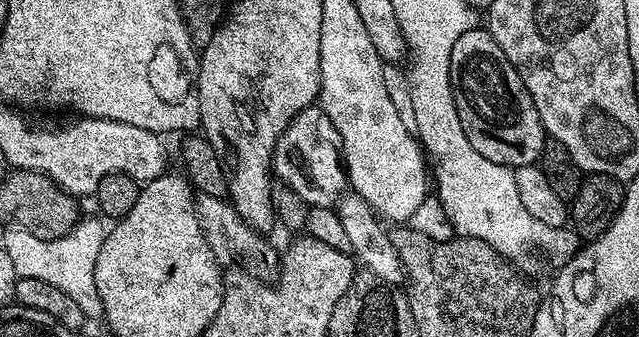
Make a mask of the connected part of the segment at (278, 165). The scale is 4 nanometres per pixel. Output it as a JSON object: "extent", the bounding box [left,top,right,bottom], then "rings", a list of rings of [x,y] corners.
{"extent":[272,106,346,206],"rings":[[[313,106],[302,110],[286,126],[286,130],[278,138],[276,149],[272,155],[272,170],[277,181],[283,182],[294,190],[310,206],[332,206],[346,192],[346,169],[342,163],[342,153],[338,147],[338,137],[330,118],[323,108]]]}

